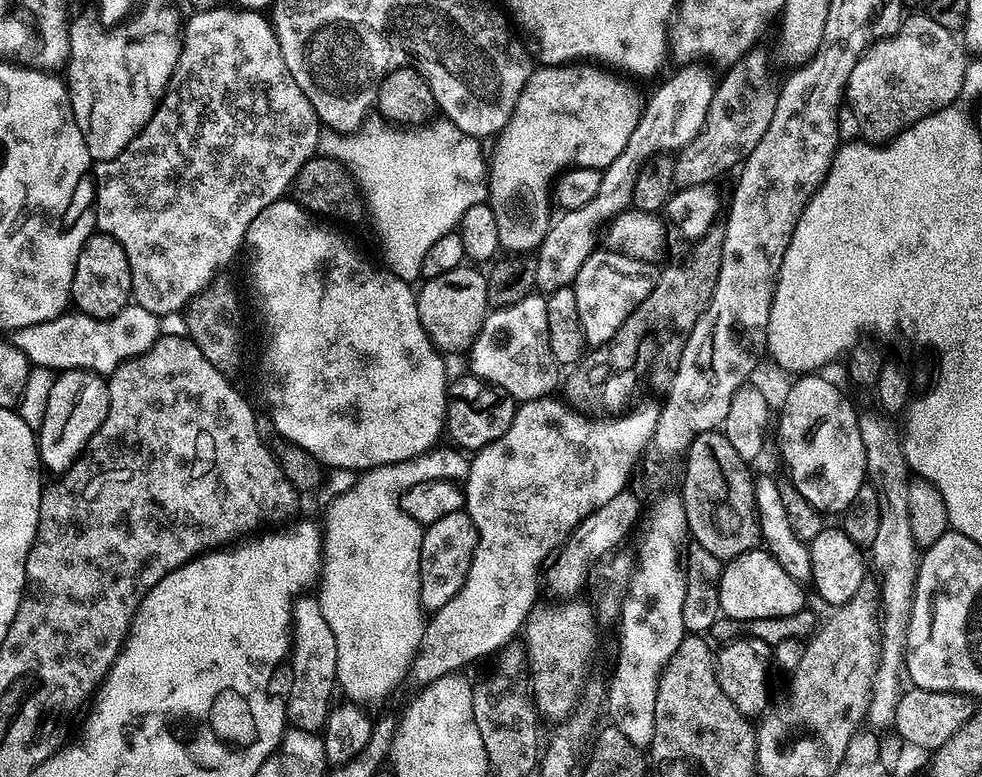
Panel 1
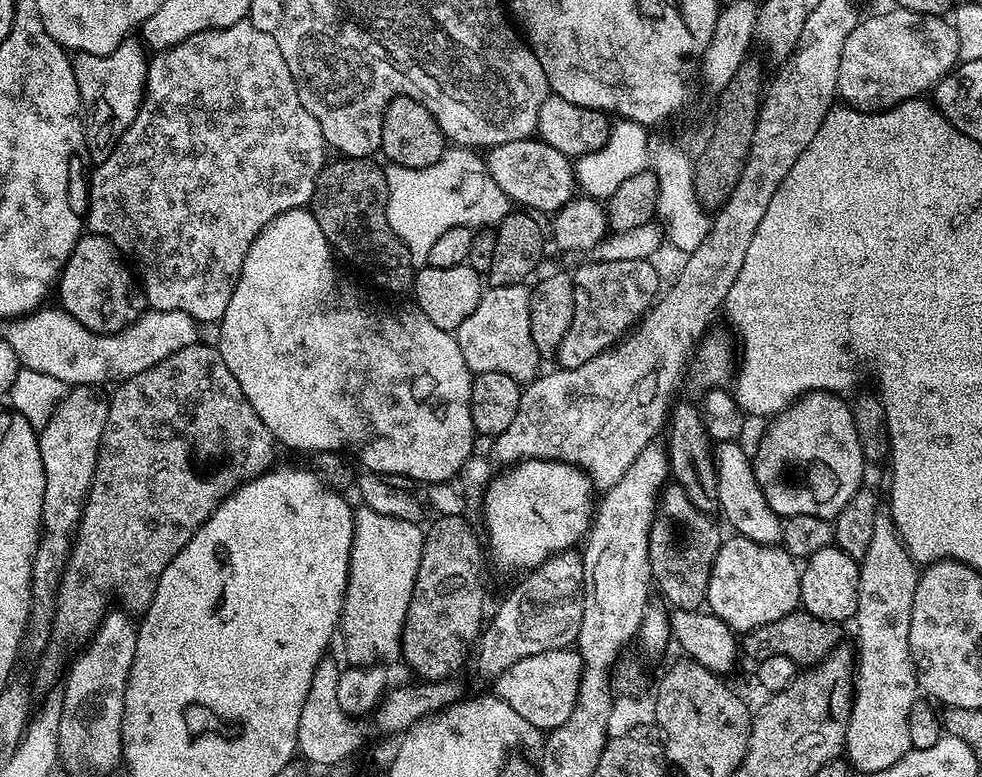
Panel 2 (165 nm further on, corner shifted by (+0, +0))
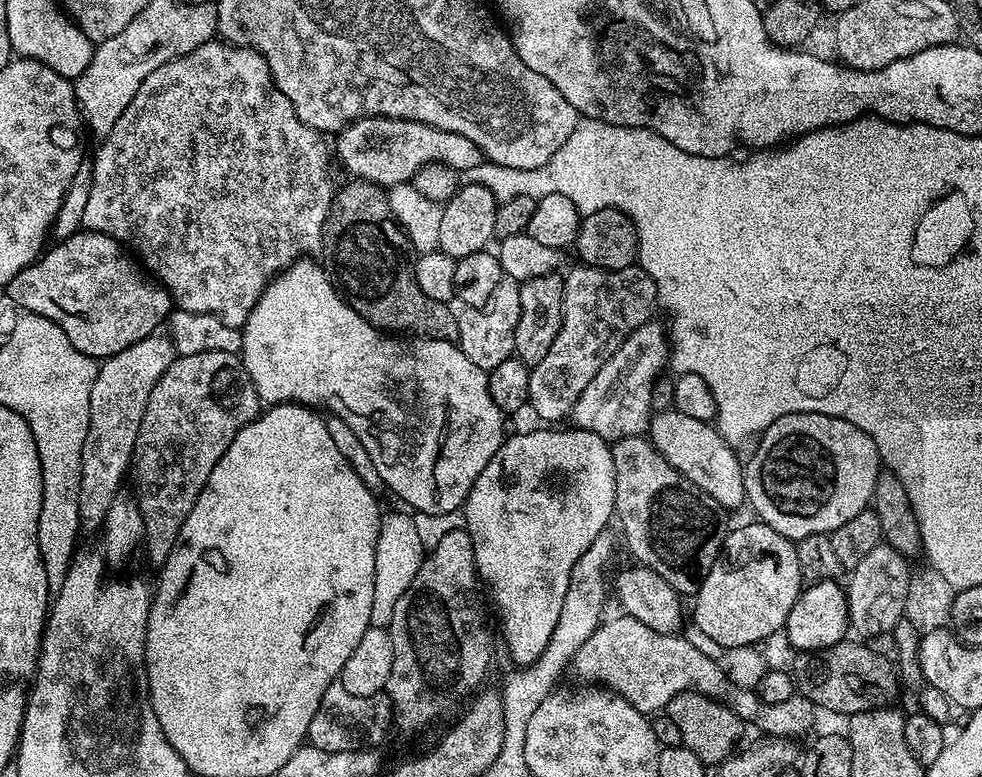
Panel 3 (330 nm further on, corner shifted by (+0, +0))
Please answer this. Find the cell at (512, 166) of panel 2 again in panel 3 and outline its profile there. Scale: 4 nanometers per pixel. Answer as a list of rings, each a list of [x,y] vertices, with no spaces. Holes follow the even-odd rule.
[[[386,116],[354,120],[337,133],[335,140],[335,155],[337,152],[339,160],[350,172],[348,174],[383,188],[409,183],[413,174],[428,164],[446,165],[455,172],[466,174],[484,162],[481,149],[462,134],[444,131],[426,123]]]

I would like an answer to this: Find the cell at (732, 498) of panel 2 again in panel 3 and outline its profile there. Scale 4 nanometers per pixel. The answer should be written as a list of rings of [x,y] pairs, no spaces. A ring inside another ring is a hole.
[[[675,410],[657,412],[653,415],[647,430],[652,445],[698,490],[710,494],[726,510],[745,507],[744,464],[736,457],[737,449],[718,429],[715,423],[698,421]]]

